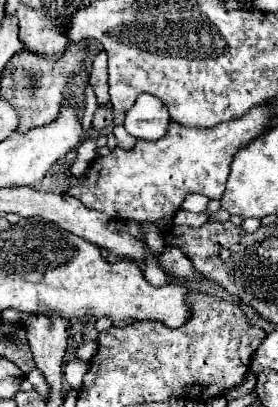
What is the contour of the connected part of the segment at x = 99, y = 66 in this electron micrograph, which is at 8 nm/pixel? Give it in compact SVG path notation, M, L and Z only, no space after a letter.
M98 52L94 62L92 62L92 72L90 72L90 86L92 86L97 97L98 106L108 106L110 104L106 60L108 60L108 56L104 52Z

